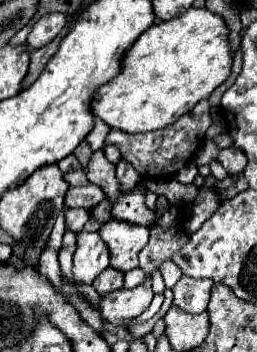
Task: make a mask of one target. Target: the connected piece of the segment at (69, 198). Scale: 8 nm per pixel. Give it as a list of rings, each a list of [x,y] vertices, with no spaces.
[[[86,184],[86,186],[78,186],[78,188],[68,188],[68,192],[64,196],[64,204],[68,208],[82,206],[82,208],[92,210],[102,200],[104,200],[104,192],[98,186],[94,186],[94,184]]]

